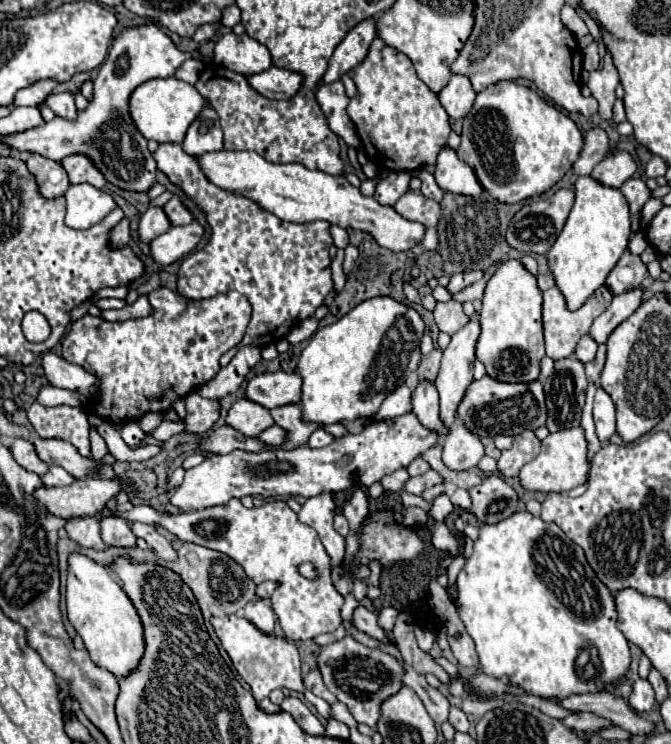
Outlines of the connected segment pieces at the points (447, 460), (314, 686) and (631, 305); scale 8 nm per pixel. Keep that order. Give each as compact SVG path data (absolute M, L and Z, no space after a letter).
M452 423L448 435L442 439L442 461L452 471L468 471L478 465L484 455L484 447L476 435L472 435L464 423Z
M312 669L312 671L304 677L304 685L306 685L306 689L310 689L314 695L322 697L324 701L336 703L336 697L326 689L326 685L324 685L324 681L322 681L322 677L320 677L320 673L318 673L316 669Z
M642 289L626 291L624 295L616 295L612 299L612 305L592 323L588 335L592 339L596 339L596 343L606 343L610 333L640 307L640 297L642 297Z

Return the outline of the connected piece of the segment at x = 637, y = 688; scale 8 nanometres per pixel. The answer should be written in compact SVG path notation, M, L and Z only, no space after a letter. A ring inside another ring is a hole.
M638 679L634 683L634 689L632 689L632 695L630 695L630 705L632 709L636 711L650 711L652 705L654 705L654 689L652 685L646 681L646 679Z

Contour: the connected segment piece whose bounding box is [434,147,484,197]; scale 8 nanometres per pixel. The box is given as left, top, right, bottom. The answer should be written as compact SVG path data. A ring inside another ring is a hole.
M444 147L444 151L440 151L440 155L438 155L434 177L436 177L436 183L440 185L440 189L450 191L450 193L478 197L484 191L480 187L480 181L476 179L476 173L472 171L472 167L468 167L464 161L460 161L458 155L448 147Z

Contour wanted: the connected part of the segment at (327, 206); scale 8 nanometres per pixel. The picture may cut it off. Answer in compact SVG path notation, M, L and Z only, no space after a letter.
M214 151L214 153L204 153L200 157L196 157L200 163L202 173L206 175L206 179L210 183L214 183L216 187L236 193L236 195L244 195L248 199L252 199L254 203L258 203L262 209L274 213L276 217L280 217L282 221L292 221L292 223L308 223L308 221L316 221L316 219L324 219L332 225L338 227L352 227L352 229L362 229L372 233L372 237L386 249L392 251L410 251L416 243L422 241L424 237L424 225L420 223L412 223L400 215L396 215L396 211L392 211L392 207L384 207L380 205L374 197L364 197L356 187L352 187L346 177L342 175L328 175L324 171L310 171L300 163L290 163L290 165L276 165L276 163L268 163L266 159L262 159L256 151Z

